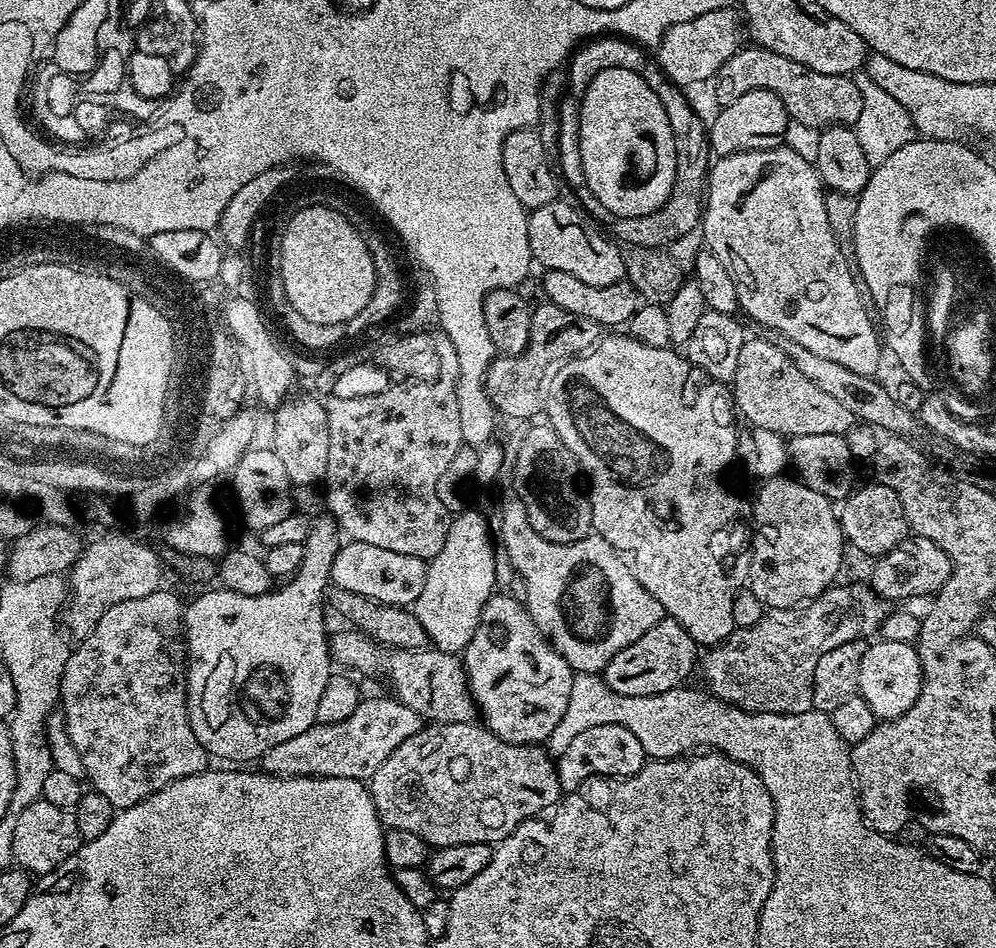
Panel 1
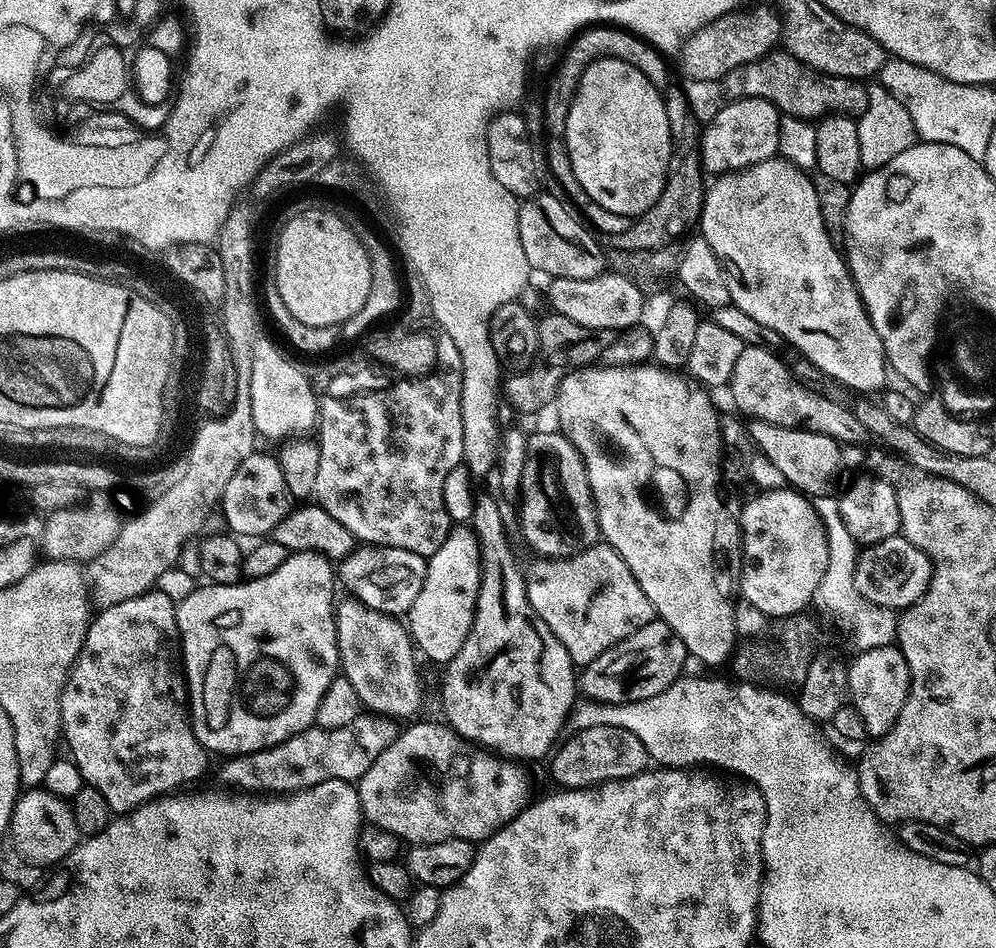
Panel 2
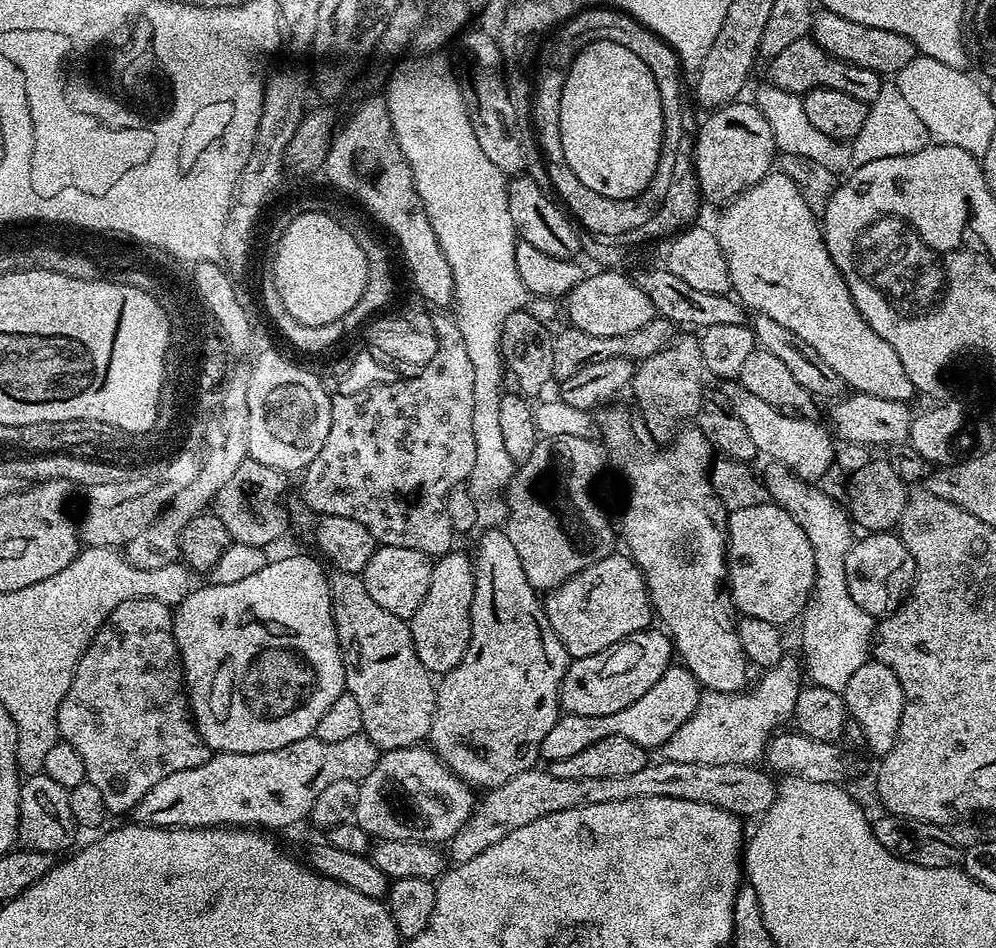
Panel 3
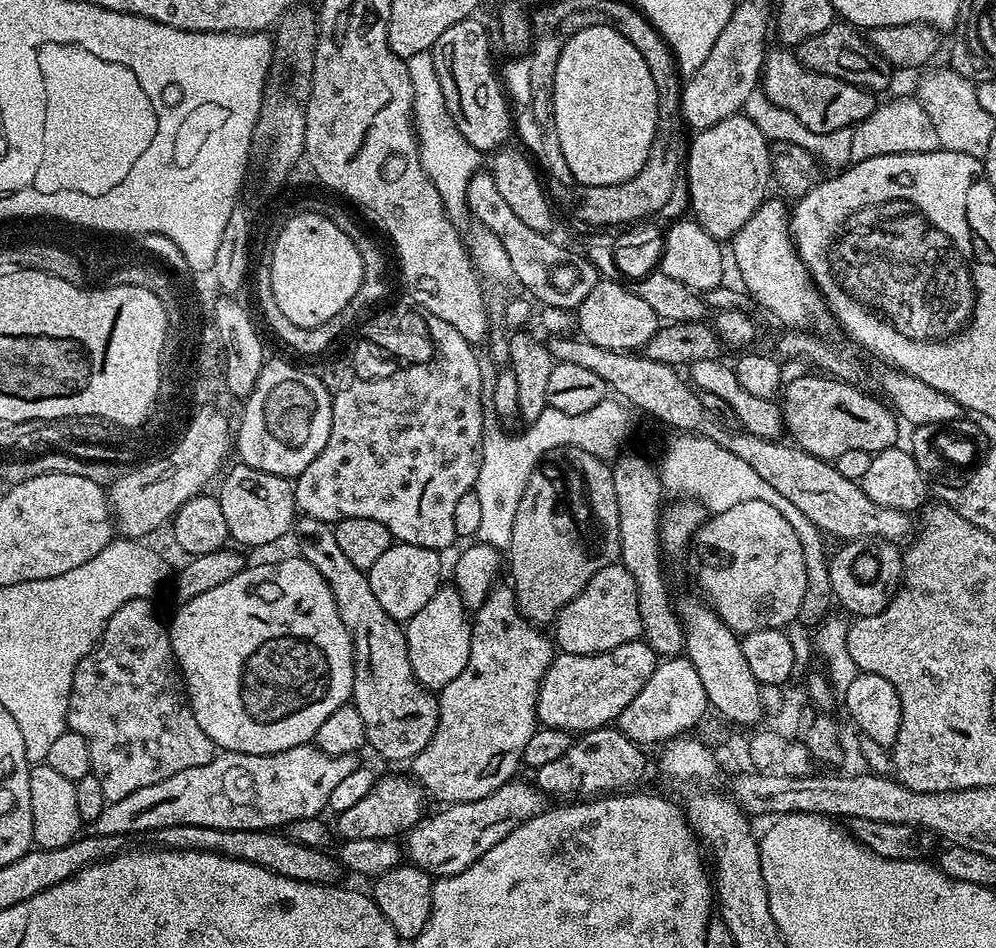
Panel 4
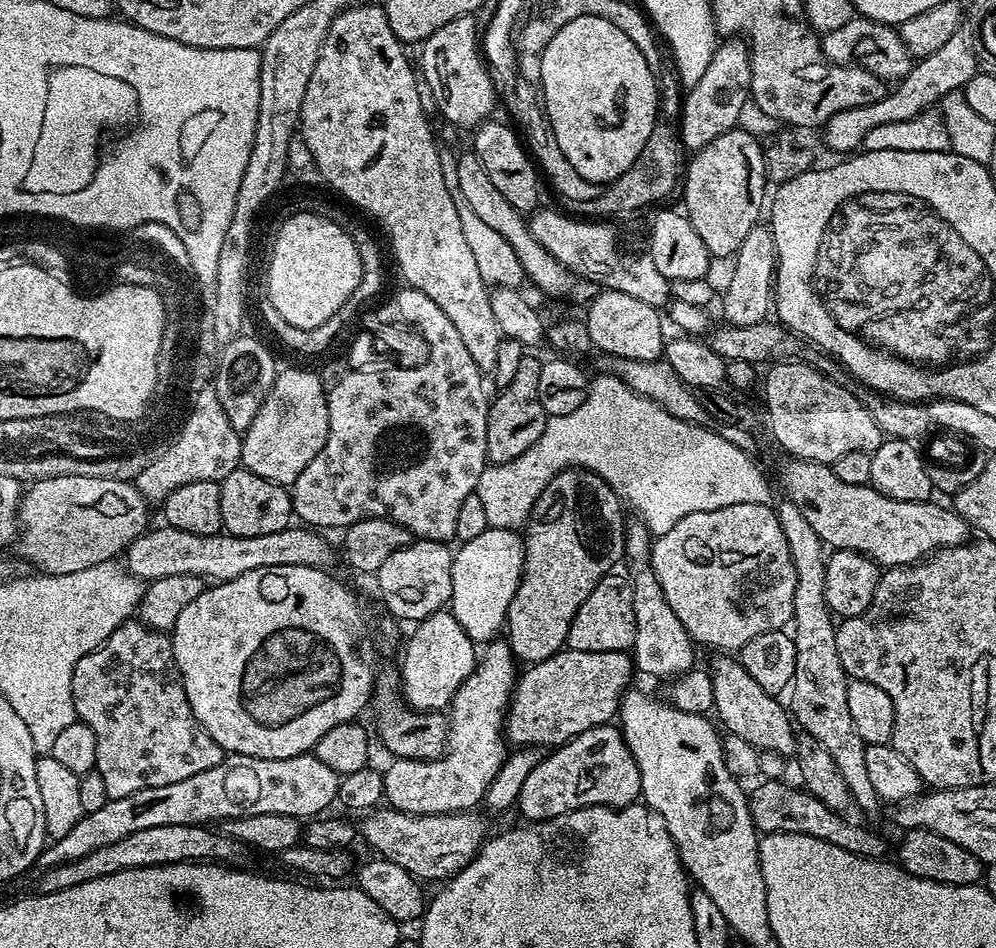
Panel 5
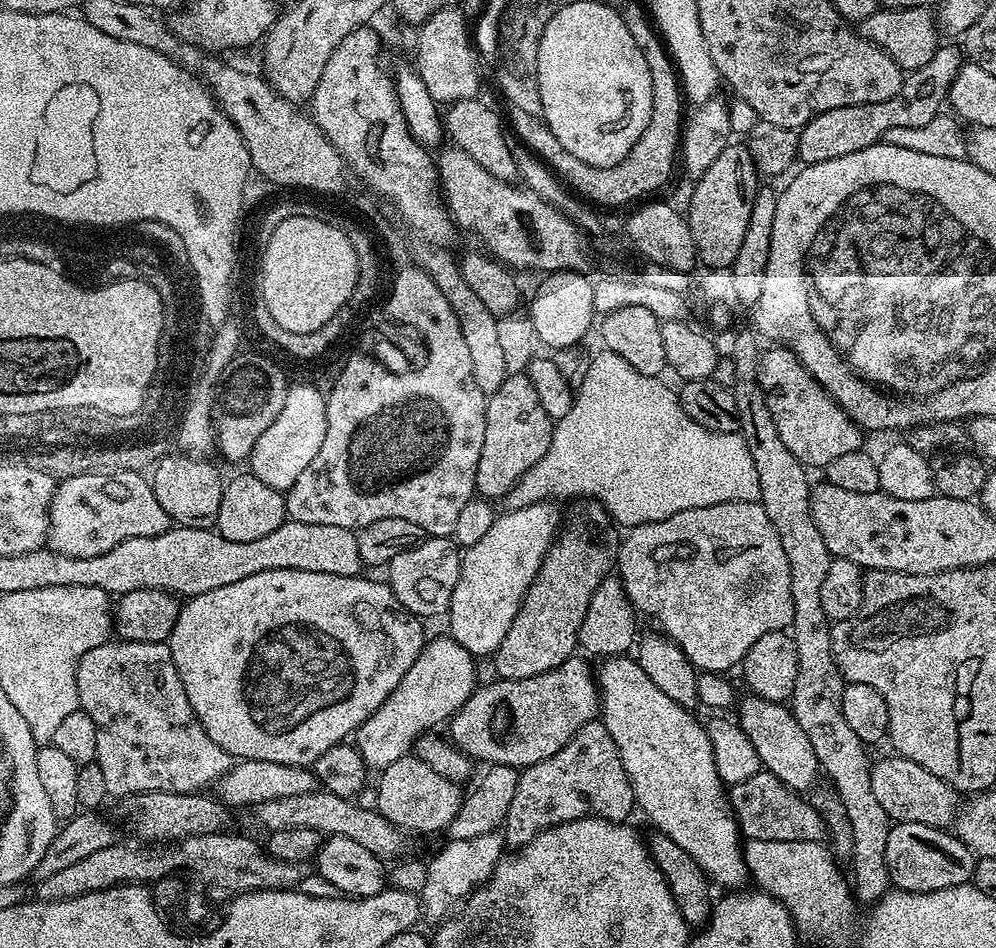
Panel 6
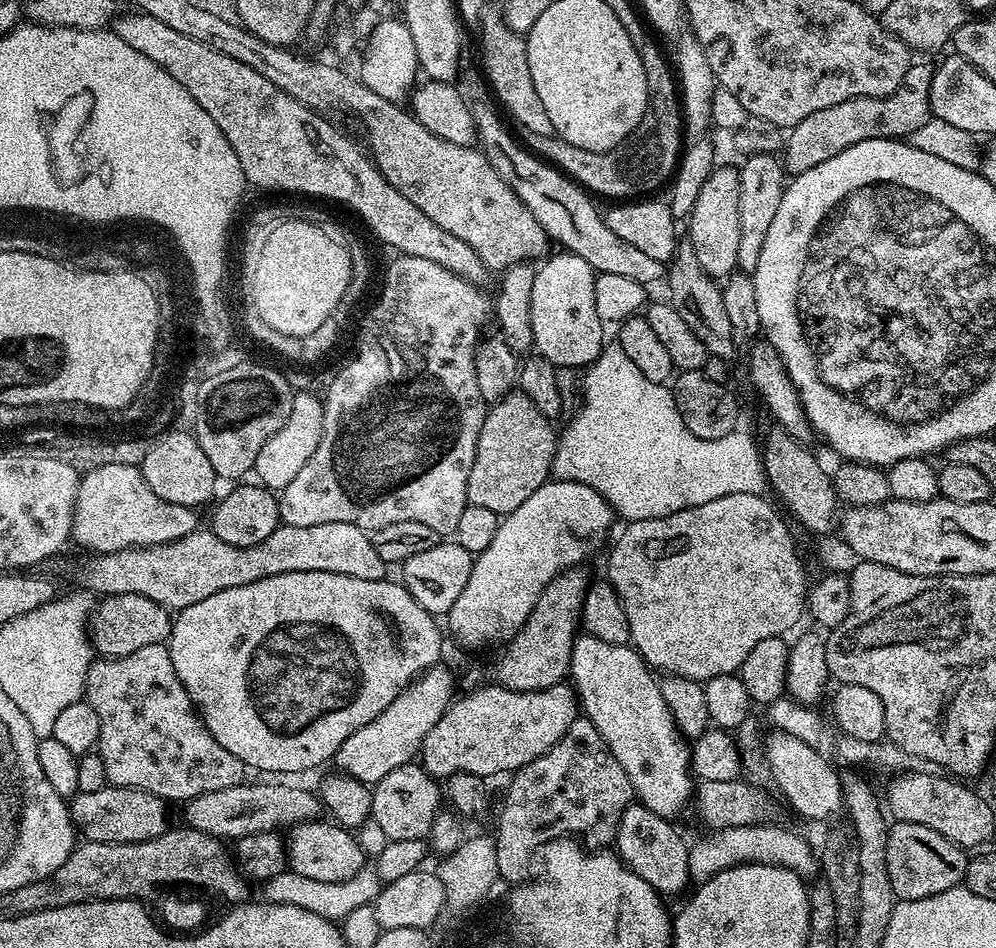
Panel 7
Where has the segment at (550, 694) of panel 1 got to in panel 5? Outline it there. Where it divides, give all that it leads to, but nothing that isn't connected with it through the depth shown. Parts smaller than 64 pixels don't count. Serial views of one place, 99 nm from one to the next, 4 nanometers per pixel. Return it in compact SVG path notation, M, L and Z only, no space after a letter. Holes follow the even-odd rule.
M496 638L483 645L476 668L458 686L448 717L448 747L439 760L392 762L384 773L384 800L397 812L429 816L467 812L485 799L487 788L510 753L504 722L518 679L518 661L507 639Z

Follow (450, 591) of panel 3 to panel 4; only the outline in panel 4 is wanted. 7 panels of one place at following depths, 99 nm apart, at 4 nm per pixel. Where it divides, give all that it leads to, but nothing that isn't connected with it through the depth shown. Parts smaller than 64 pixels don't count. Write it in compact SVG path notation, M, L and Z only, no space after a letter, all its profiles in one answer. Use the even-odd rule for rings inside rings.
M455 586L440 587L434 598L430 598L414 618L407 620L403 630L414 678L418 678L423 688L442 689L446 682L454 682L454 678L466 670L466 658L470 658L472 620Z

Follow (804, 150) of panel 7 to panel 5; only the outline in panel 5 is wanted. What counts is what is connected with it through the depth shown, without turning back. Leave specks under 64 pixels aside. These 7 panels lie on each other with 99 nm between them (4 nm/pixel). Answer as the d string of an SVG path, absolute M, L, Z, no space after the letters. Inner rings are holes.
M961 26L939 50L934 54L919 57L913 63L911 70L903 80L895 85L896 88L889 91L878 102L870 106L858 106L854 110L844 110L842 114L834 114L822 126L822 144L832 152L844 152L840 154L852 154L863 145L864 138L874 126L884 126L886 122L906 122L906 118L915 116L917 112L923 112L939 105L944 96L951 92L964 89L966 82L974 78L978 71L976 65L976 50L978 52L978 40L968 26Z

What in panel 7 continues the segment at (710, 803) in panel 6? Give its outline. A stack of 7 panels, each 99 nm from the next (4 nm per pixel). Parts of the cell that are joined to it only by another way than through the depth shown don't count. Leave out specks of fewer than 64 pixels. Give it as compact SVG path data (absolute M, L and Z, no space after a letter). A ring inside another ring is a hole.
M587 634L577 635L572 647L570 680L576 689L583 715L594 722L606 746L610 746L610 754L614 754L622 770L626 770L626 778L630 778L635 799L654 810L654 814L669 818L676 818L687 804L689 807L694 796L690 744L680 735L680 729L666 706L666 698L662 698L657 677L639 652L628 644L611 644Z

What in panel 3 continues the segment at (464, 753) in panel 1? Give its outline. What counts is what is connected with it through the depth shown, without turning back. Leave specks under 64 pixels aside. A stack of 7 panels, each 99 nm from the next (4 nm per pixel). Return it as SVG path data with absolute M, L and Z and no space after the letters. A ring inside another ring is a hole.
M428 746L385 751L364 780L359 781L354 805L354 823L376 840L417 840L423 844L443 845L454 838L471 820L478 803L473 785L456 776Z

